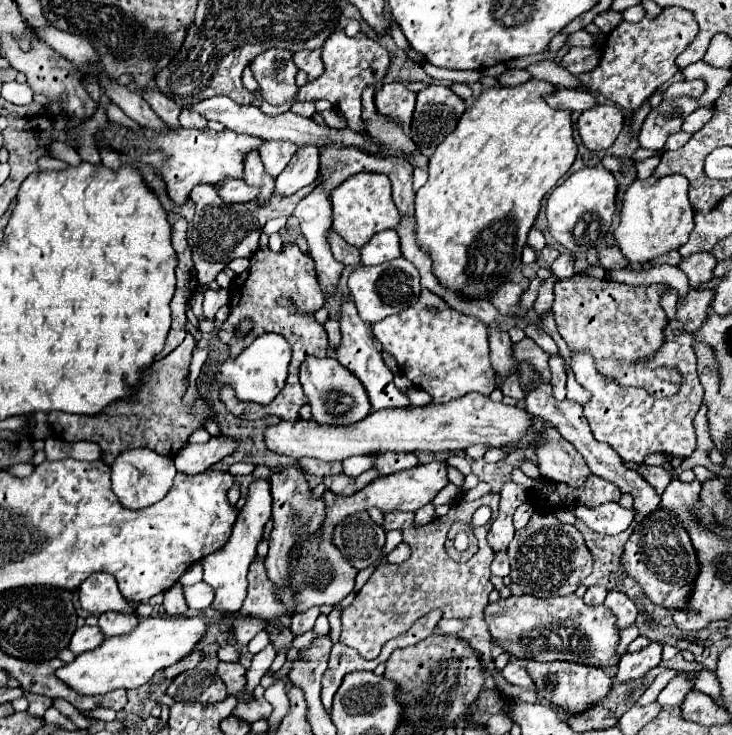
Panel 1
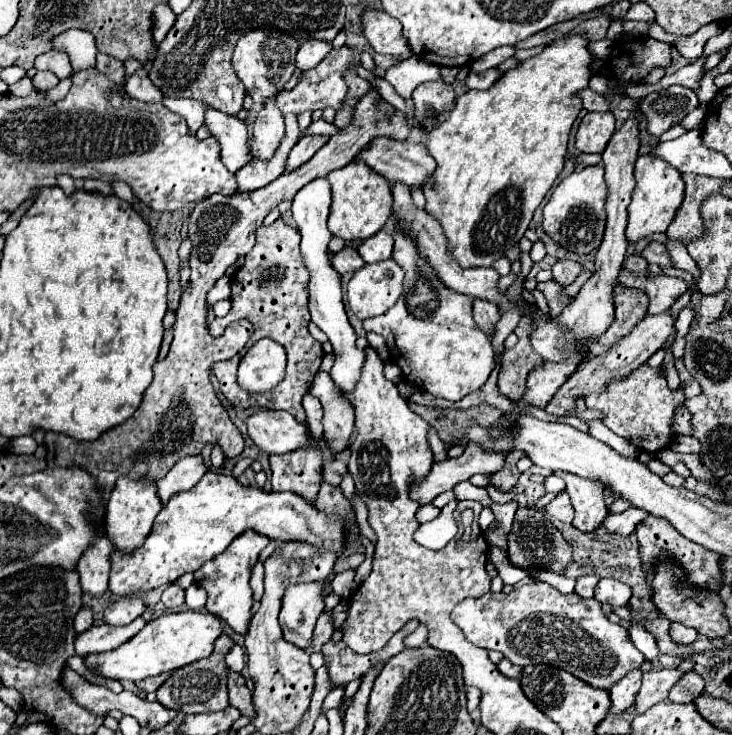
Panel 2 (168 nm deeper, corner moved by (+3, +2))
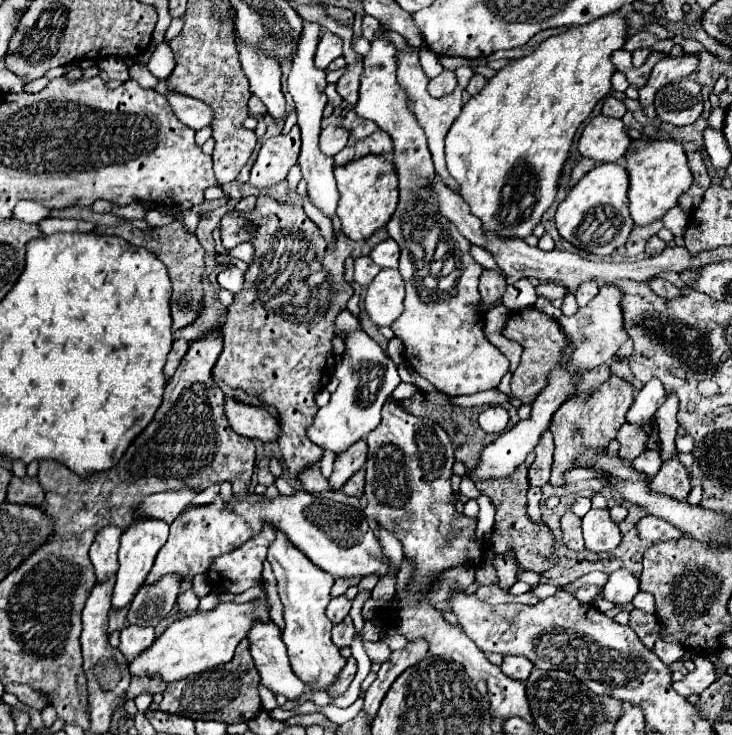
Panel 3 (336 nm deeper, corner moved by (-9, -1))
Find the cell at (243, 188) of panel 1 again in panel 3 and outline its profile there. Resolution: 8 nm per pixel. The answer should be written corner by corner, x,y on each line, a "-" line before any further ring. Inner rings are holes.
294,125
288,135
270,137
260,147
260,153
250,171
252,187
268,187
286,179
290,167
300,155
300,129

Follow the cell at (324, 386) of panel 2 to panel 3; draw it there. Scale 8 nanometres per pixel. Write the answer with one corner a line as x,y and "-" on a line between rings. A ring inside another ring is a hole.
358,441
356,445
352,445
352,449
348,449
348,453
342,453
340,457
336,457
334,461
334,473
328,479
328,485
338,491
366,461
368,455
368,445
366,441

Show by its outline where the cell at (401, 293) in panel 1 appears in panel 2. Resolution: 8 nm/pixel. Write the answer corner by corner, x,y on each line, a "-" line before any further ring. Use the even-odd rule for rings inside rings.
390,258
364,264
348,282
348,304
360,318
384,314
404,294
404,270

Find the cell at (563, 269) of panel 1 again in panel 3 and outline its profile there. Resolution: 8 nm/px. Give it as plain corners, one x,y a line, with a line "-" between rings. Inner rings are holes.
588,281
588,283
580,285
578,291
576,291
578,307
586,307
592,301
592,297
596,297
596,293
598,293
598,285
594,281

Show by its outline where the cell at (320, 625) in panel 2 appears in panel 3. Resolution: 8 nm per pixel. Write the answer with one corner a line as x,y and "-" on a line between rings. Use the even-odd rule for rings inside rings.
340,595
338,599
332,599
328,609
326,609
326,615
332,623
338,623
342,621
348,613
350,613
350,607
352,607
352,601
348,601
344,595

